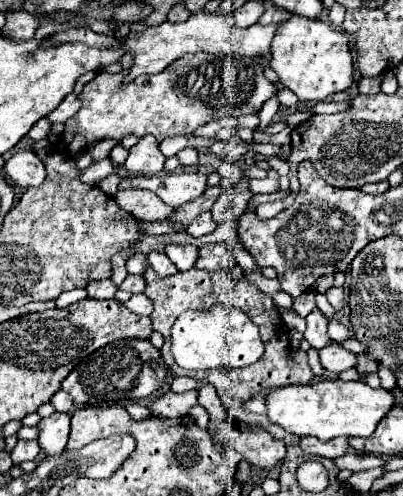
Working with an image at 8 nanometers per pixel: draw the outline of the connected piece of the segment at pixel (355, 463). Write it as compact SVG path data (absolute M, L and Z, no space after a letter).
M351 449L347 455L343 455L341 459L335 459L339 469L349 469L349 471L365 471L365 469L373 469L373 467L383 467L385 459L377 457L377 455L369 455L363 451L355 451Z

